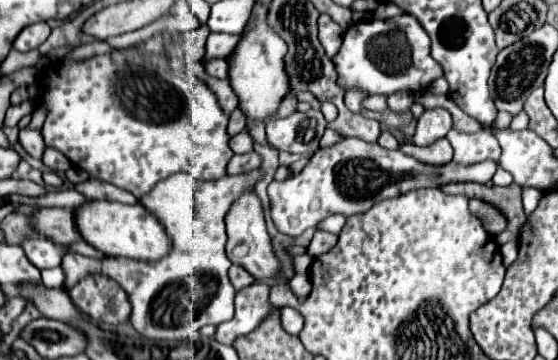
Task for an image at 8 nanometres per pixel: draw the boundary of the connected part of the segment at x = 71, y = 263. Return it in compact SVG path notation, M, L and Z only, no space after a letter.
M252 170L248 174L240 176L224 176L220 180L194 180L192 176L184 172L176 172L174 176L168 176L166 180L160 180L152 192L144 194L138 202L146 206L156 218L162 222L166 234L170 236L170 252L154 262L140 262L140 260L128 260L128 258L86 258L78 254L66 254L62 260L64 270L64 288L70 290L76 286L82 278L88 274L104 274L112 280L116 280L128 294L132 304L132 324L136 332L150 340L186 340L192 334L200 332L202 326L218 326L234 316L234 286L228 280L228 268L232 262L228 260L224 246L226 246L226 230L224 230L224 214L230 210L236 196L240 196L244 190L254 188L256 180L262 176L262 172Z

